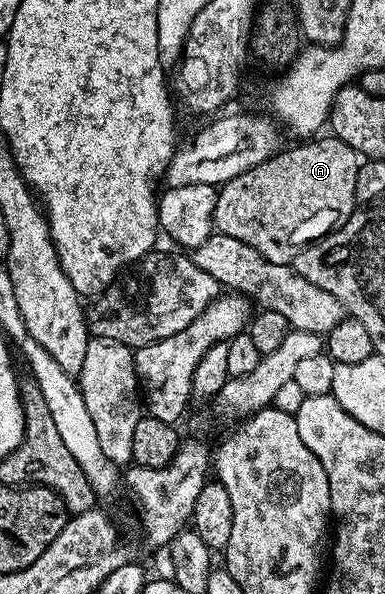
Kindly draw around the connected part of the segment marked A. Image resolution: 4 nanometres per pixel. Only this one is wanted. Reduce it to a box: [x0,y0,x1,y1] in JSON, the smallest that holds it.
[213,136,362,266]

